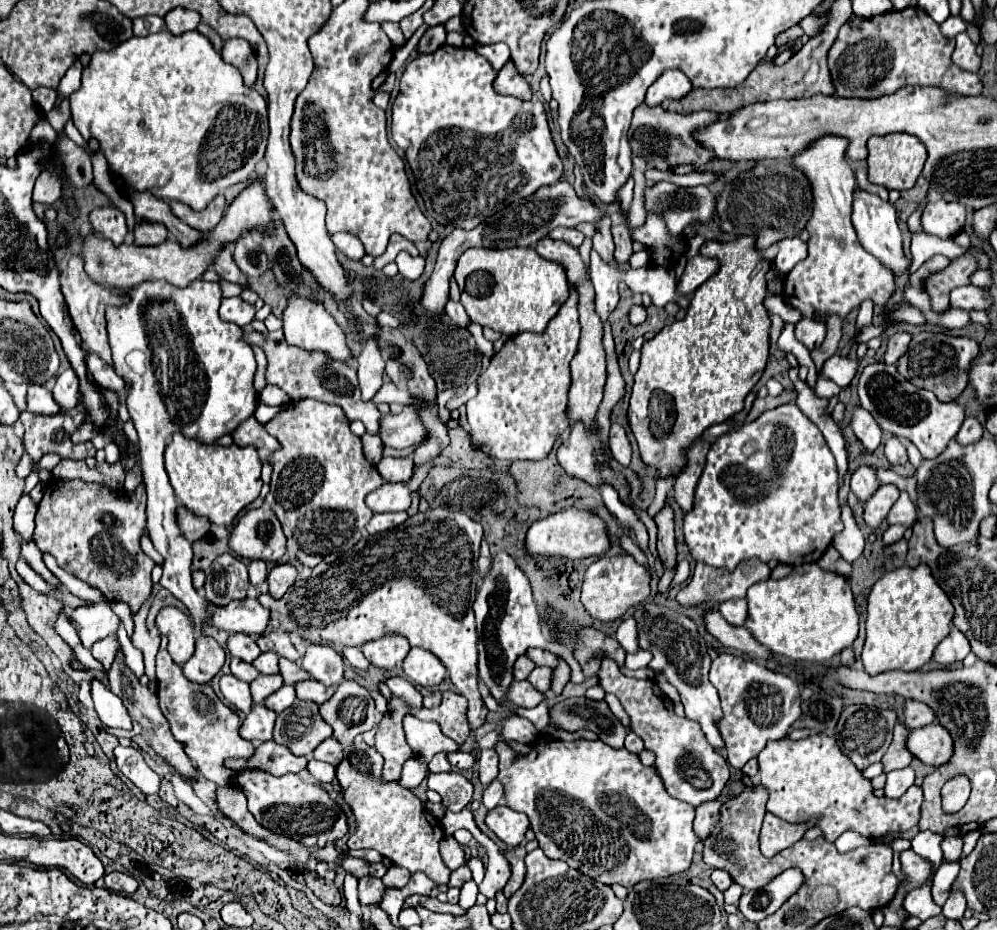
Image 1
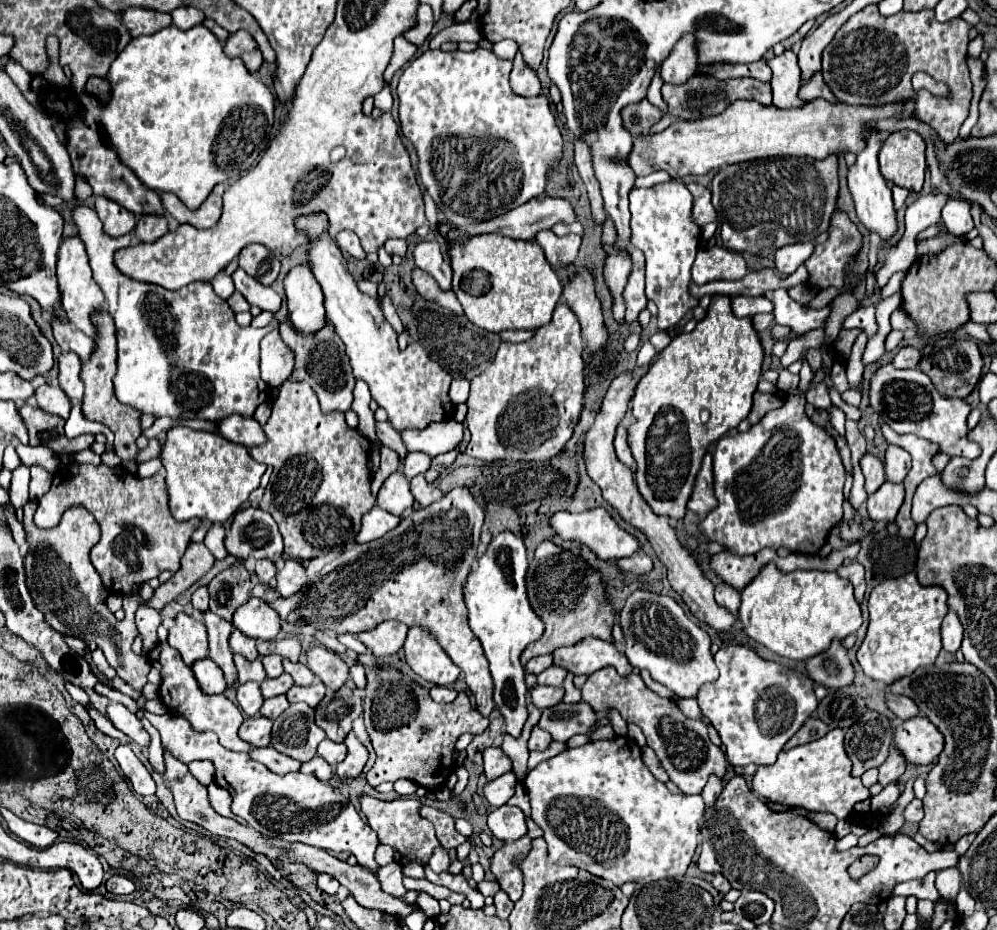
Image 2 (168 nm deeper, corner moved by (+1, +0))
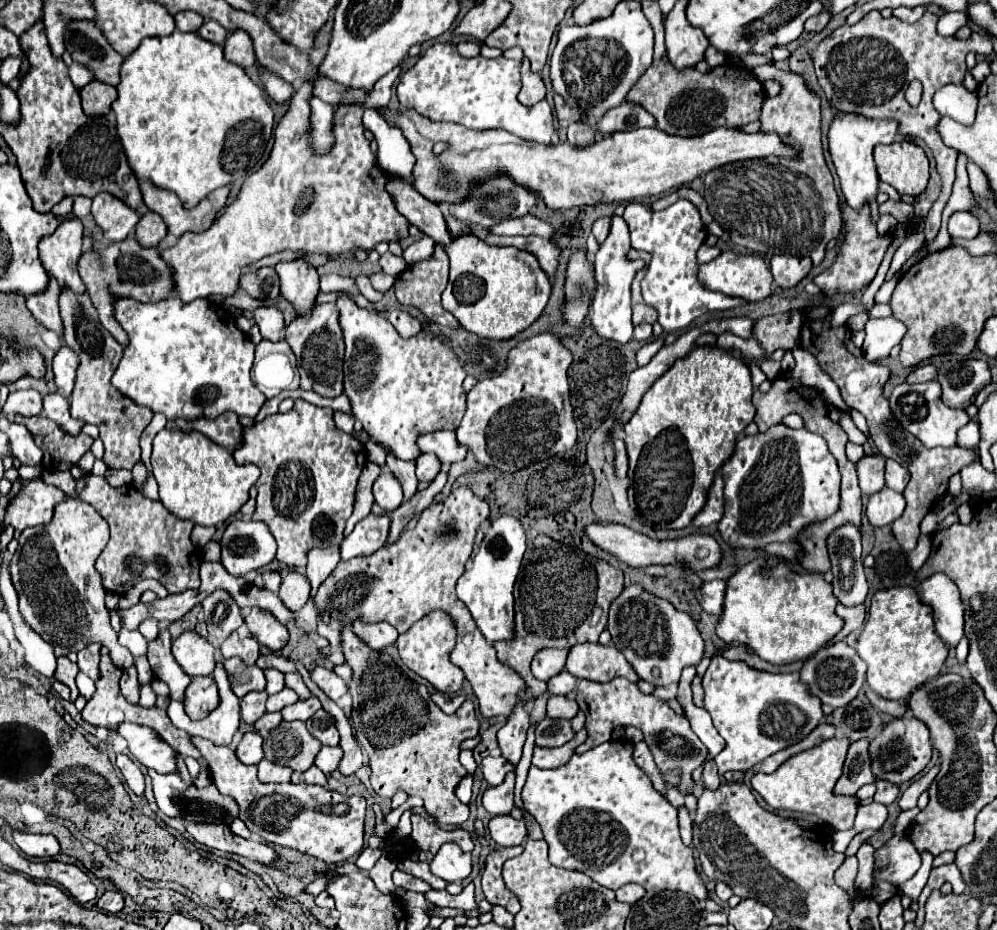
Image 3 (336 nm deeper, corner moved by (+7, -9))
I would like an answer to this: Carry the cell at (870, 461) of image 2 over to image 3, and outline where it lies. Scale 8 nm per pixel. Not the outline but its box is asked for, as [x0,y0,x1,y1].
[857,456,885,496]

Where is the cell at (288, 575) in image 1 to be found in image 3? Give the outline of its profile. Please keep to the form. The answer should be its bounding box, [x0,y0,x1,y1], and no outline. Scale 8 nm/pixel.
[279,570,311,612]

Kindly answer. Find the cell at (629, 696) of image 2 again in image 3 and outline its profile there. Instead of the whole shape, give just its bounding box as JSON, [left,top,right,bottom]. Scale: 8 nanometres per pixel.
[577,678,707,786]

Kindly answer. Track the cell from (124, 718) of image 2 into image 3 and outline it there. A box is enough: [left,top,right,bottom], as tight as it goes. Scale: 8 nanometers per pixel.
[117,724,177,774]

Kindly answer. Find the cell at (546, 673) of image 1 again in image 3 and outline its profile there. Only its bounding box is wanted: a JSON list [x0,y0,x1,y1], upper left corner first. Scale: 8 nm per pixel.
[547,670,577,696]

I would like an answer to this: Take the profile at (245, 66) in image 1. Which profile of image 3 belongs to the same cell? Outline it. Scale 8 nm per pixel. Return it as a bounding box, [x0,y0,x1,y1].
[225,30,255,68]

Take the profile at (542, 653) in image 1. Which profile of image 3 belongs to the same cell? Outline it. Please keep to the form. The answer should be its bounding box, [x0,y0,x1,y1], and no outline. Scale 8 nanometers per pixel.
[567,644,639,682]

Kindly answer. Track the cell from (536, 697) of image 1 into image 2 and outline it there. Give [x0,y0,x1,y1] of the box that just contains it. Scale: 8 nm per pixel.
[529,685,563,709]

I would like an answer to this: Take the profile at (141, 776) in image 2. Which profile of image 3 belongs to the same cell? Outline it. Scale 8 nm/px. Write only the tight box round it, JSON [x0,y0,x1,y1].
[117,754,145,796]

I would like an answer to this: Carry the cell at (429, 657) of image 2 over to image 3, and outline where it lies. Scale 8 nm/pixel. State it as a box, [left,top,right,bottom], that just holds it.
[397,610,465,694]

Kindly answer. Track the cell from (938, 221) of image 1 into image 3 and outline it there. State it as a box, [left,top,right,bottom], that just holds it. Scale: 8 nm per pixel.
[949,212,979,238]

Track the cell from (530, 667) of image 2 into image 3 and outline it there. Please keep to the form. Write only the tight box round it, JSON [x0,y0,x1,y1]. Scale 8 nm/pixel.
[531,648,569,680]

